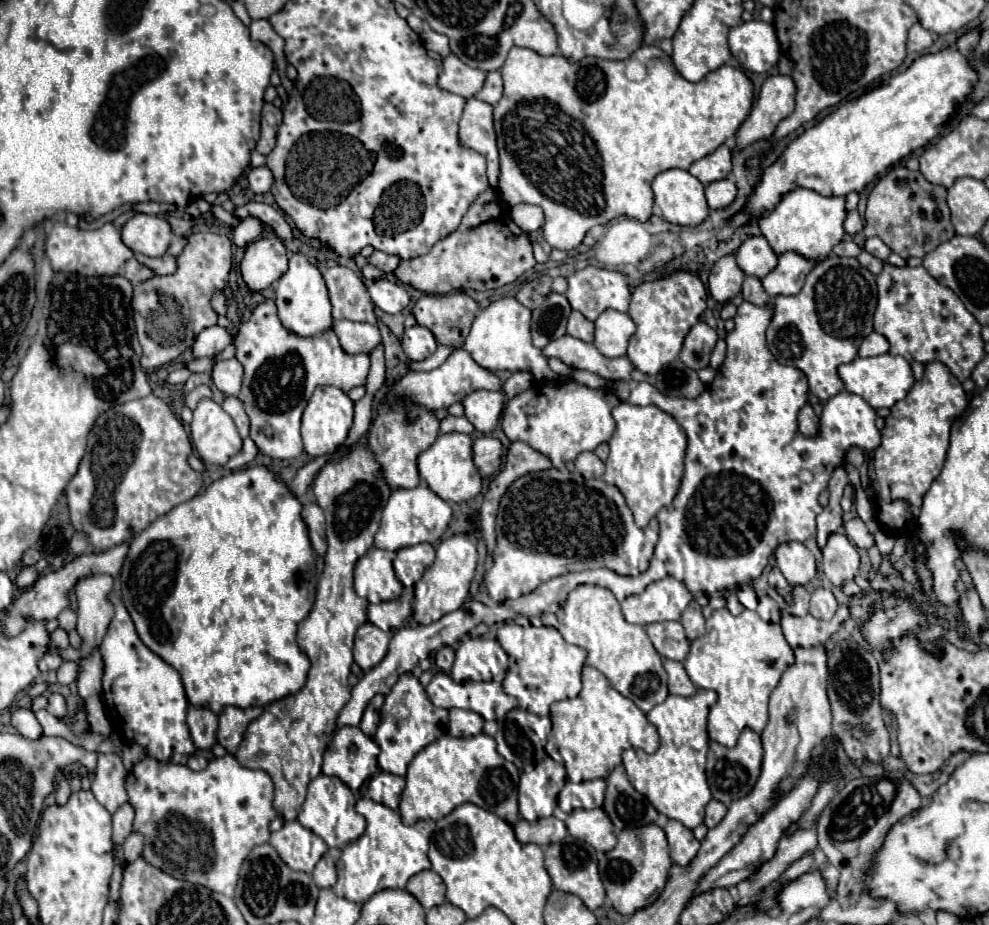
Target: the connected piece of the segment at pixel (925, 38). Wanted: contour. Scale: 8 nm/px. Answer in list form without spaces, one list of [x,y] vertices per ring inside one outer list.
[[[920,23],[912,25],[910,33],[908,33],[908,51],[924,51],[934,43],[934,37],[930,31],[926,31]]]

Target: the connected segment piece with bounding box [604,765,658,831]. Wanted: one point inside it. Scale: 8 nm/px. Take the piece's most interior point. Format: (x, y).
(627, 809)

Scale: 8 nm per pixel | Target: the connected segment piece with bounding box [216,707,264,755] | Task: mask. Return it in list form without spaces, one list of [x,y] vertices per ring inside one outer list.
[[[226,707],[218,715],[218,731],[216,731],[216,741],[230,753],[234,755],[238,751],[238,745],[246,733],[246,727],[262,715],[262,707]]]

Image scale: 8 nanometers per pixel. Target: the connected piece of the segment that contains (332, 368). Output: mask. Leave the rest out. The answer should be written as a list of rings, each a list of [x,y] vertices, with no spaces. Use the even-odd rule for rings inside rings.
[[[274,299],[262,301],[252,311],[250,319],[240,325],[236,359],[244,367],[238,399],[244,403],[250,417],[250,439],[272,459],[294,459],[304,451],[300,417],[318,385],[334,385],[348,393],[354,387],[366,385],[370,369],[370,355],[346,353],[332,329],[314,337],[300,337],[286,329],[278,317]]]

